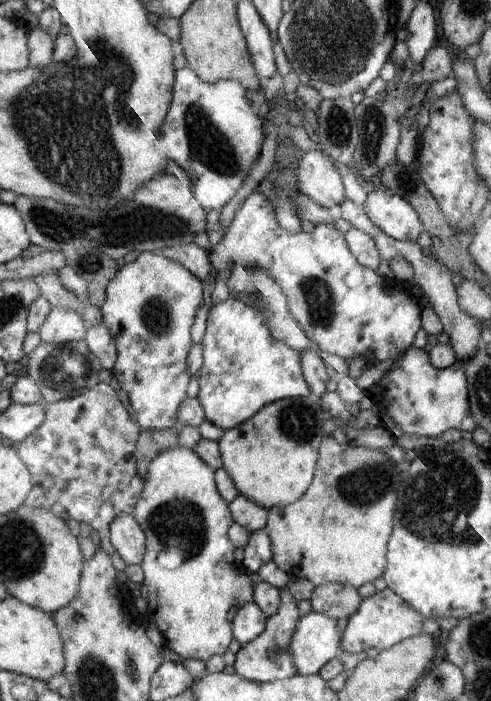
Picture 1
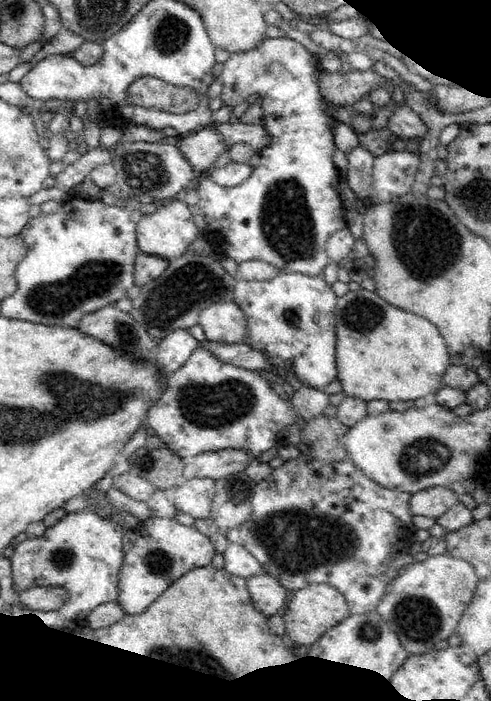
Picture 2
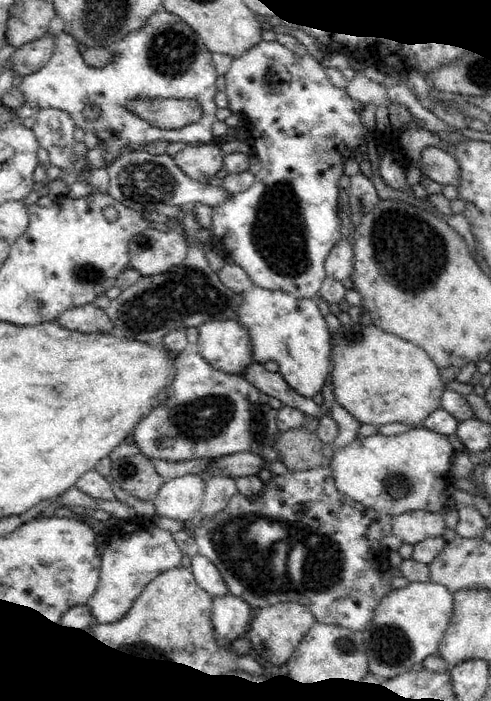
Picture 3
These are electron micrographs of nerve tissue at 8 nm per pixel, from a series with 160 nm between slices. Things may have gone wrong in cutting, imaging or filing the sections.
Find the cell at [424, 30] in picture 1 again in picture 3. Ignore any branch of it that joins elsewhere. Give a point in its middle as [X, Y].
[166, 58]

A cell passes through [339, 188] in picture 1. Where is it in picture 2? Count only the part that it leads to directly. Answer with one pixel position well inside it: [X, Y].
[169, 232]

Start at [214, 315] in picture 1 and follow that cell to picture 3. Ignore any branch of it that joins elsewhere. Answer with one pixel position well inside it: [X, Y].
[291, 329]

